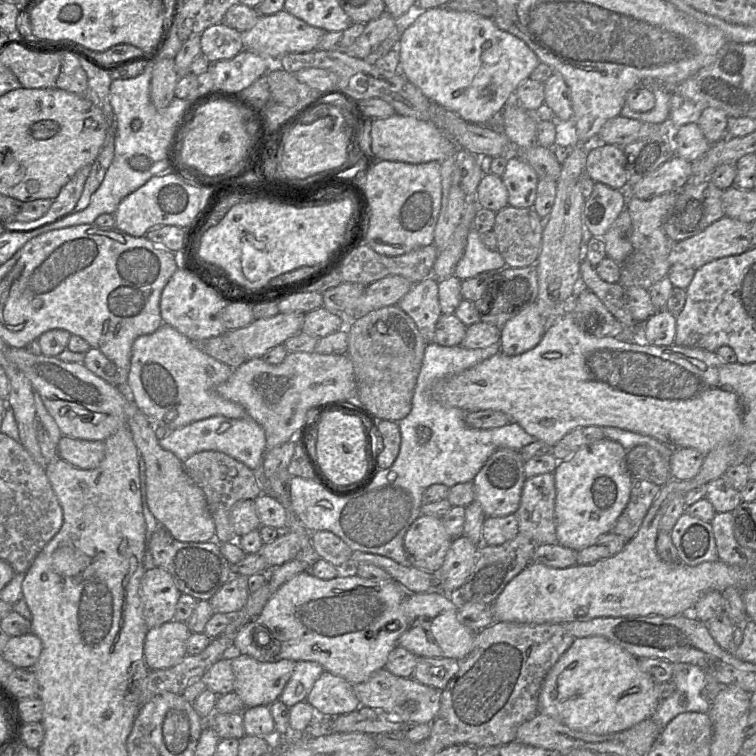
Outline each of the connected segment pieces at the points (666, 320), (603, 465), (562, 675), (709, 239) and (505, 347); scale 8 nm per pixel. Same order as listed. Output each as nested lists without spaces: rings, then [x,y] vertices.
[[[666,310],[656,312],[642,324],[642,341],[655,346],[674,344],[676,317]]]
[[[604,437],[558,462],[553,474],[556,489],[555,526],[559,545],[579,551],[611,531],[630,496],[632,475],[627,468],[626,452],[621,444]]]
[[[603,636],[579,637],[573,640],[571,646],[559,657],[559,659],[544,677],[538,697],[538,713],[546,714],[573,730],[597,735],[620,732],[631,728],[645,719],[653,717],[660,703],[660,700],[655,693],[654,687],[655,683],[640,669],[638,658],[633,656],[625,649]]]
[[[724,216],[699,234],[675,243],[669,255],[671,268],[685,267],[698,270],[714,260],[739,255],[750,250],[752,248],[750,224]]]
[[[536,302],[507,321],[501,330],[500,352],[516,356],[536,347],[542,340],[548,320]]]

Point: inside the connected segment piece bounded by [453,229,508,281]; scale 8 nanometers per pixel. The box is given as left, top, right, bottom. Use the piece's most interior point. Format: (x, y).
(477, 258)

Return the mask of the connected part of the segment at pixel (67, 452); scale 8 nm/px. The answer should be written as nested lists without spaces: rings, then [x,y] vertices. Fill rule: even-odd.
[[[62,435],[58,443],[61,459],[80,469],[95,469],[106,454],[106,443],[102,440],[82,440]]]

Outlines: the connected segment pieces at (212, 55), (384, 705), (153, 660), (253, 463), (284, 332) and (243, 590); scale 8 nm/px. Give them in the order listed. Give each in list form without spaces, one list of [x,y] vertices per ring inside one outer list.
[[[221,22],[200,34],[201,53],[210,63],[233,58],[244,49],[241,32]]]
[[[385,668],[374,672],[366,681],[354,684],[353,691],[360,702],[360,706],[383,711],[401,719],[405,724],[431,723],[440,707],[440,690],[419,683],[412,677],[396,676]]]
[[[172,620],[149,629],[144,641],[144,659],[150,670],[167,669],[187,655],[191,631],[185,622]]]
[[[217,415],[171,431],[167,437],[159,440],[159,445],[174,453],[182,462],[201,451],[218,451],[242,462],[252,470],[260,471],[266,453],[266,435],[263,428],[248,416],[231,419]]]
[[[278,313],[269,318],[255,319],[246,327],[225,333],[236,349],[243,350],[246,360],[261,358],[269,349],[299,333],[305,314]]]
[[[234,576],[209,599],[214,613],[234,614],[240,611],[249,598],[247,577]]]

